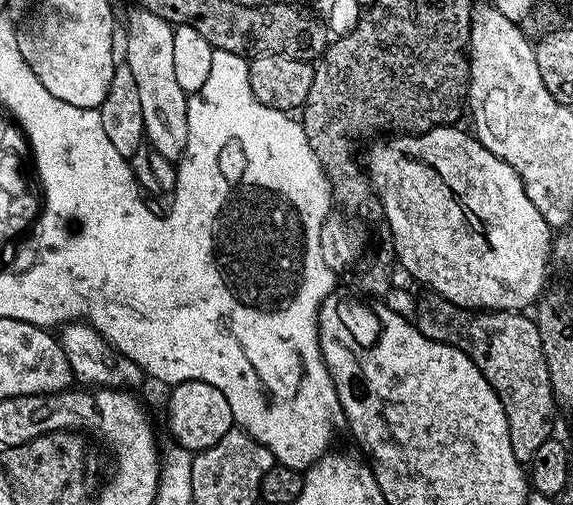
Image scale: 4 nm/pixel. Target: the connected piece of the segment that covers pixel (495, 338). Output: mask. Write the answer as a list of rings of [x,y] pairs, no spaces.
[[[439,293],[424,294],[415,302],[414,325],[429,340],[457,347],[473,359],[505,407],[513,455],[521,462],[530,463],[541,443],[552,440],[551,424],[555,421],[557,406],[538,324],[519,311],[463,309]]]

